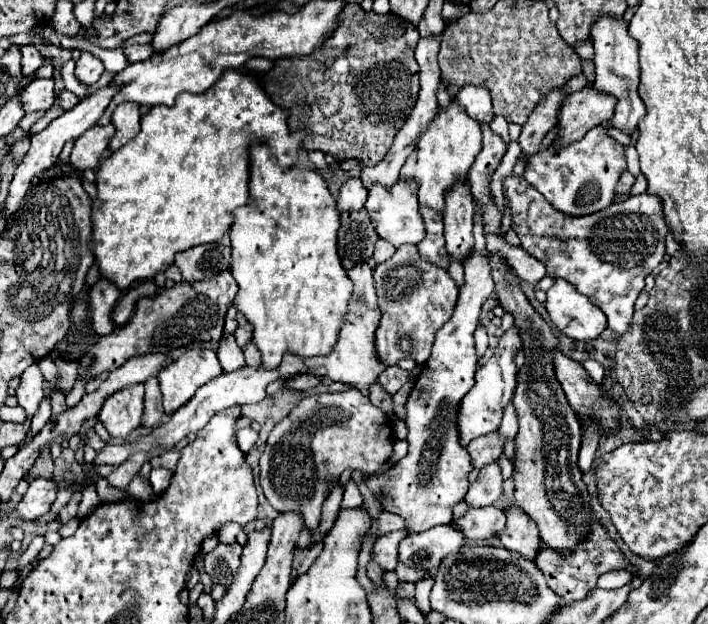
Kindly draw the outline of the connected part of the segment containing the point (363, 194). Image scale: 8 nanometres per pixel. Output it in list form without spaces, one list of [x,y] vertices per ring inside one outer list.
[[[349,179],[343,183],[343,187],[339,189],[339,197],[337,197],[337,211],[359,211],[363,209],[367,201],[367,189],[363,187],[361,179]]]

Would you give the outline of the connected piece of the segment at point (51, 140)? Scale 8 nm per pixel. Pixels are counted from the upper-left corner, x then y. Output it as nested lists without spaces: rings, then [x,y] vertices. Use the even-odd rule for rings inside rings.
[[[103,87],[103,89],[99,89],[97,93],[89,95],[87,99],[81,99],[79,105],[75,105],[75,107],[69,109],[69,111],[65,111],[61,117],[53,119],[53,121],[47,125],[47,129],[43,129],[43,131],[37,133],[37,135],[31,135],[31,149],[27,151],[27,155],[25,155],[23,161],[21,161],[21,165],[17,167],[17,171],[15,171],[15,175],[13,175],[13,179],[11,179],[9,191],[7,191],[7,199],[5,199],[5,207],[3,207],[3,219],[5,219],[7,225],[13,221],[13,215],[15,215],[17,209],[19,209],[21,199],[23,199],[25,193],[29,191],[31,179],[33,179],[35,175],[45,173],[47,169],[51,169],[51,167],[57,163],[59,151],[63,149],[63,145],[65,145],[69,139],[77,139],[79,135],[83,135],[87,129],[91,129],[91,127],[99,121],[103,109],[109,105],[109,101],[113,99],[115,91],[117,91],[117,89],[113,89],[113,87]]]

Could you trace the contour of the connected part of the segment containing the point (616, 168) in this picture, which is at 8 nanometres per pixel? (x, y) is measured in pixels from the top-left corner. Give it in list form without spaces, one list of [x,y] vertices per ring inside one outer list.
[[[605,127],[591,129],[581,141],[567,147],[541,149],[525,169],[525,181],[561,213],[583,217],[613,203],[617,177],[625,171],[623,145],[607,135]]]

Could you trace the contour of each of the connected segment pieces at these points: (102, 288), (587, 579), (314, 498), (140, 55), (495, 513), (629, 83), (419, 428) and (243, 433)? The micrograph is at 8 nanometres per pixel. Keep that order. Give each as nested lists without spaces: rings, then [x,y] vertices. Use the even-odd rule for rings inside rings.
[[[99,277],[99,281],[91,287],[89,303],[91,303],[91,325],[99,335],[109,335],[115,329],[111,319],[113,309],[121,297],[121,289],[113,285],[113,281]]]
[[[599,523],[593,525],[593,537],[589,537],[589,541],[585,541],[585,545],[581,545],[581,549],[573,553],[573,557],[567,557],[567,561],[561,561],[561,557],[557,557],[553,549],[545,549],[545,545],[541,545],[541,553],[537,553],[535,563],[545,575],[549,587],[561,597],[561,605],[567,605],[569,601],[585,597],[591,589],[595,589],[599,575],[603,575],[605,571],[627,569],[635,575],[635,569],[629,563],[625,563],[621,549],[615,545],[615,541],[609,537],[609,533]]]
[[[361,391],[319,393],[305,397],[269,433],[261,455],[261,487],[279,513],[301,513],[303,527],[315,531],[321,523],[321,507],[333,483],[345,469],[359,469],[363,475],[381,471],[393,455],[393,425]]]
[[[129,45],[129,47],[123,47],[129,63],[135,63],[135,61],[143,61],[143,59],[149,59],[153,55],[153,45]]]
[[[497,507],[469,509],[463,519],[453,523],[459,529],[465,529],[465,537],[471,539],[471,543],[491,541],[497,537],[499,531],[505,529],[505,513]]]
[[[601,17],[599,21],[595,21],[595,25],[591,29],[591,37],[593,37],[593,47],[595,47],[595,73],[597,73],[593,87],[595,87],[595,91],[613,95],[617,99],[609,125],[631,137],[633,131],[637,129],[639,121],[645,117],[645,105],[637,93],[637,87],[639,87],[637,43],[629,37],[627,25],[623,23],[623,19]]]
[[[477,251],[469,257],[465,267],[465,285],[451,319],[437,331],[431,357],[423,365],[421,375],[407,399],[407,427],[409,427],[409,453],[387,469],[383,475],[371,475],[365,483],[381,501],[383,511],[397,513],[405,519],[407,533],[423,533],[433,525],[453,521],[453,505],[463,501],[469,489],[469,473],[473,471],[471,455],[459,441],[457,411],[461,399],[475,385],[477,355],[473,331],[481,313],[483,301],[493,293],[493,279],[489,259]]]
[[[245,427],[236,433],[236,439],[241,451],[247,454],[250,448],[258,440],[258,433],[255,432],[251,427]]]

